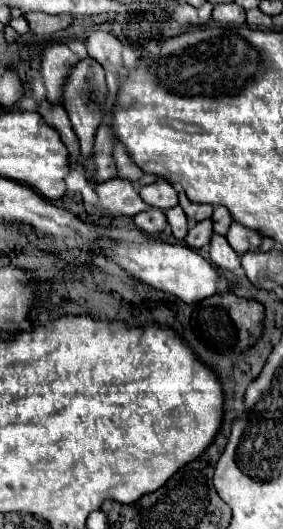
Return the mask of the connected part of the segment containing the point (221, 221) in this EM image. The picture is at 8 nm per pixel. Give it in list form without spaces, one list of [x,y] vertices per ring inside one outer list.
[[[215,206],[215,212],[213,212],[213,230],[217,232],[217,234],[227,234],[227,230],[229,230],[229,226],[231,226],[231,222],[233,222],[233,218],[231,218],[231,214],[229,214],[229,210],[225,208],[225,206]]]

